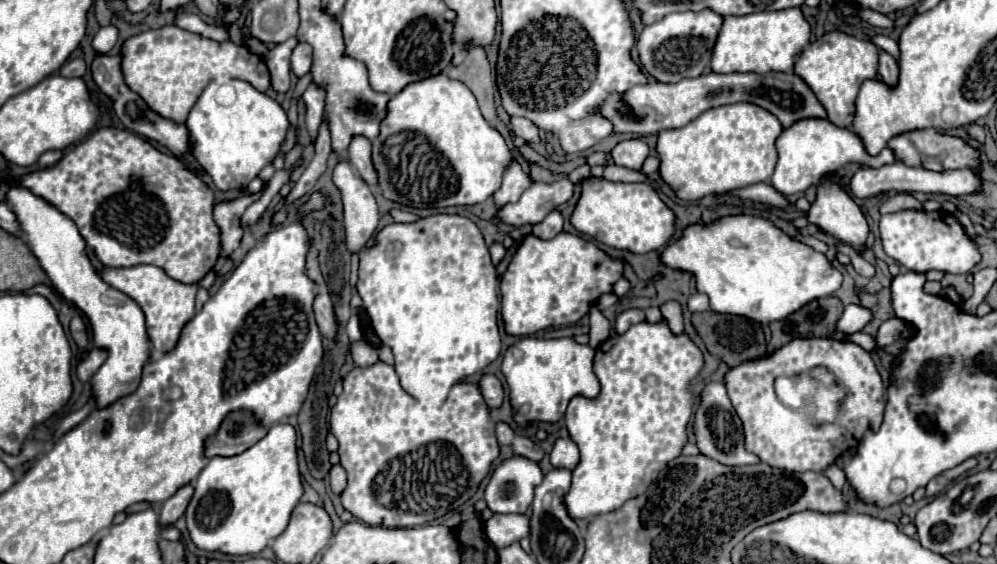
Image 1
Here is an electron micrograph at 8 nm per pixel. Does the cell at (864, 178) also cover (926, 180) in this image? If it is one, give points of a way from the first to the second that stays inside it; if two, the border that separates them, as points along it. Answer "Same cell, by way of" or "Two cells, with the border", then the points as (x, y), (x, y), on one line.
Same cell, by way of (885, 184)

